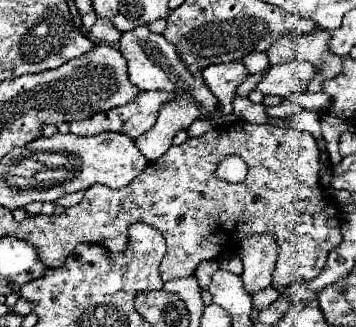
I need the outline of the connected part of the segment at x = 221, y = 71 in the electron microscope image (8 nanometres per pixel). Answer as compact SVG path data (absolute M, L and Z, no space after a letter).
M231 61L223 65L209 65L203 69L203 81L213 91L219 101L219 111L223 115L233 113L233 95L239 83L243 83L251 73L243 61Z

